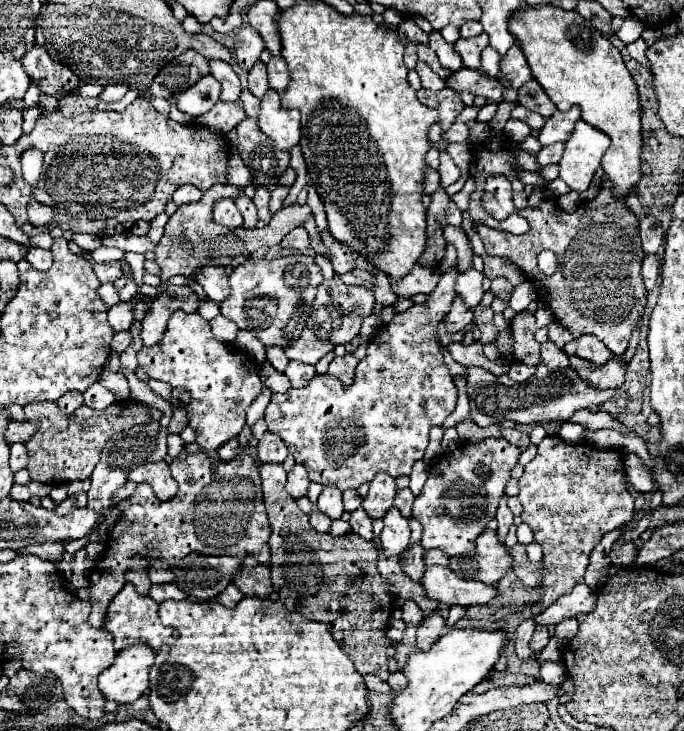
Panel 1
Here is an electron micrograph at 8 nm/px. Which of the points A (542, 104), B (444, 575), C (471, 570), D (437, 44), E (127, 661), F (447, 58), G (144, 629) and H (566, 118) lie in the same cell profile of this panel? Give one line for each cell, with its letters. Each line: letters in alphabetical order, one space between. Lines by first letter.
A
B
C
D F
E
G
H

